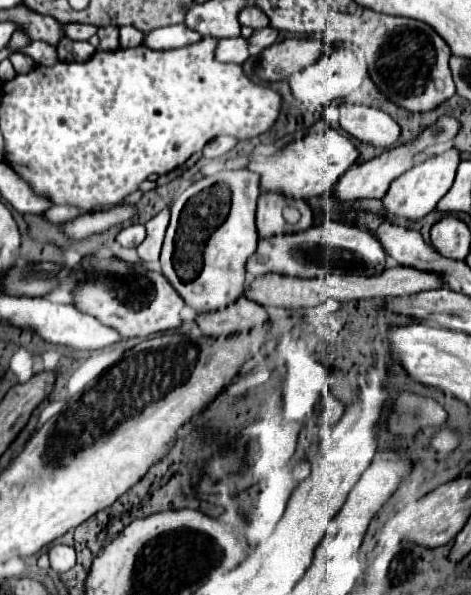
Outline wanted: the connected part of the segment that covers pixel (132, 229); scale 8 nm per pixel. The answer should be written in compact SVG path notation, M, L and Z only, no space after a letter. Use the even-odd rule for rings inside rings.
M135 223L135 225L125 227L125 229L117 235L117 241L119 241L123 247L137 247L137 245L145 239L145 235L147 235L145 225Z

